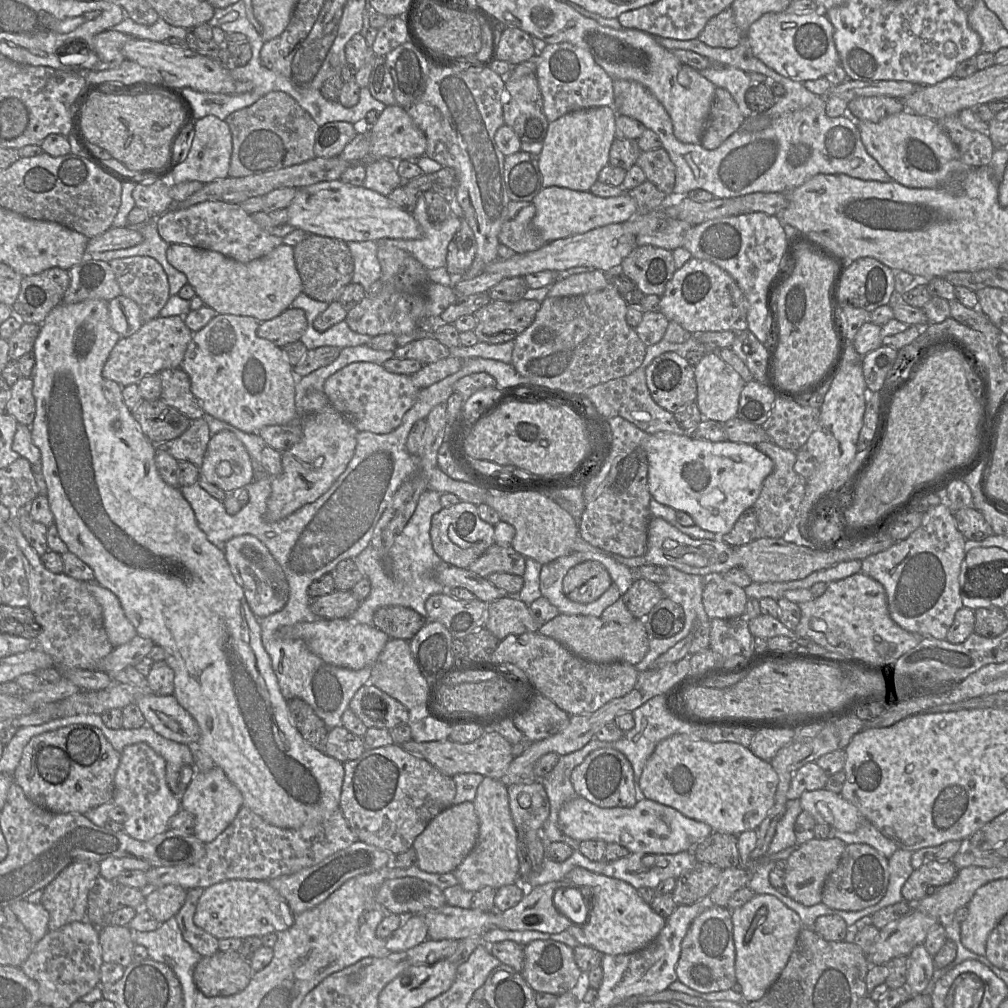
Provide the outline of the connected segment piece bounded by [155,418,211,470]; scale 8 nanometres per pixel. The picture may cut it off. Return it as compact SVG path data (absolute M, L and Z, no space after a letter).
M197 418L179 437L156 444L155 450L164 451L177 461L189 461L200 470L210 438L207 422Z

